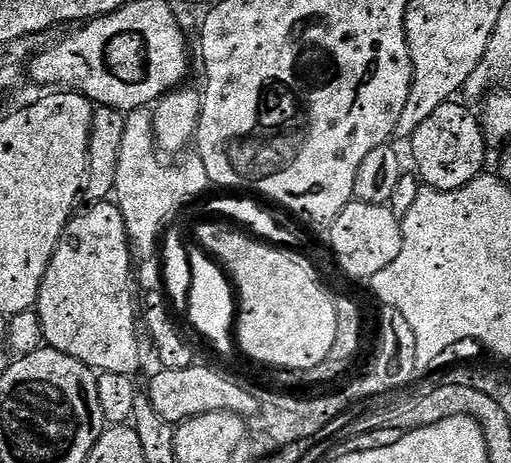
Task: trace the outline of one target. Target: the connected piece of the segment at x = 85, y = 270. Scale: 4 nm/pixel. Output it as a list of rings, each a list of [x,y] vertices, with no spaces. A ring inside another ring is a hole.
[[[93,202],[88,206],[90,208],[82,216],[81,213],[74,215],[65,227],[59,246],[47,266],[35,310],[43,322],[43,334],[48,347],[83,362],[98,373],[133,376],[141,368],[141,340],[137,337],[139,296],[135,291],[135,255],[123,214],[116,203]]]

